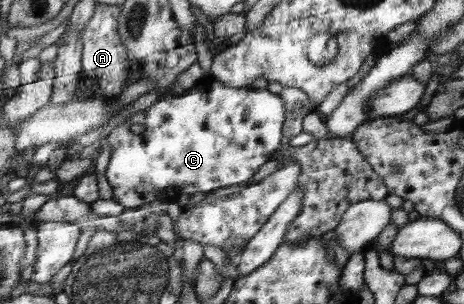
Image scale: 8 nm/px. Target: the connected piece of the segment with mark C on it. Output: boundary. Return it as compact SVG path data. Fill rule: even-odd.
M208 78L184 94L163 95L150 107L133 113L123 124L117 125L105 140L111 148L105 174L113 190L112 199L124 210L132 210L154 201L176 202L183 193L209 194L219 187L248 182L281 147L285 119L286 108L282 96L267 89L234 88ZM133 123L141 123L145 127L144 132L138 135L131 132L129 127Z

